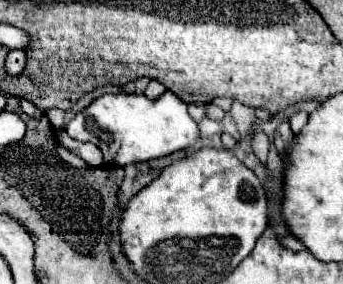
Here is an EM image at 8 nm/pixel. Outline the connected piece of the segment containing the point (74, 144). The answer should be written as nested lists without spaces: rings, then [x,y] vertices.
[[[64,130],[60,134],[60,140],[64,144],[64,148],[68,148],[72,154],[80,156],[88,166],[102,166],[104,160],[102,160],[102,152],[94,146],[94,144],[86,144],[86,142],[78,142],[74,138],[70,138]]]

